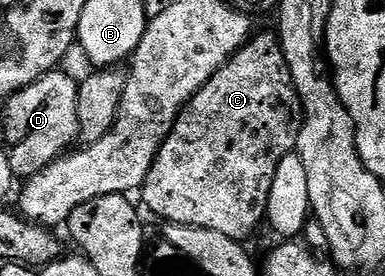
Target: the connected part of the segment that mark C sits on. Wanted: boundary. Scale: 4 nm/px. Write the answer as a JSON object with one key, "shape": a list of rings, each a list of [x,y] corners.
{"shape":[[[272,31],[259,32],[250,35],[247,43],[191,97],[177,115],[173,131],[165,139],[165,145],[139,192],[146,206],[155,215],[162,216],[162,221],[215,230],[219,234],[227,234],[227,238],[245,242],[268,217],[275,170],[279,170],[279,162],[283,162],[283,158],[294,155],[303,117],[301,95],[293,85],[280,39]]]}

